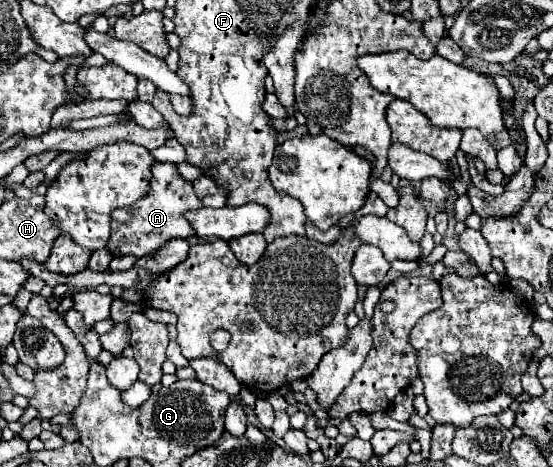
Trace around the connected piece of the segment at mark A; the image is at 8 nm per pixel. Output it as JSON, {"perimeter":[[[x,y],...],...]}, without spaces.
{"perimeter":[[[156,162],[152,164],[152,178],[150,178],[150,190],[144,198],[134,202],[130,208],[114,210],[112,212],[112,234],[108,240],[108,250],[118,256],[120,254],[134,254],[134,256],[146,256],[160,248],[170,238],[190,238],[196,236],[194,228],[184,218],[184,212],[204,208],[204,202],[194,192],[192,182],[184,180],[176,168],[176,164],[170,162]]]}

